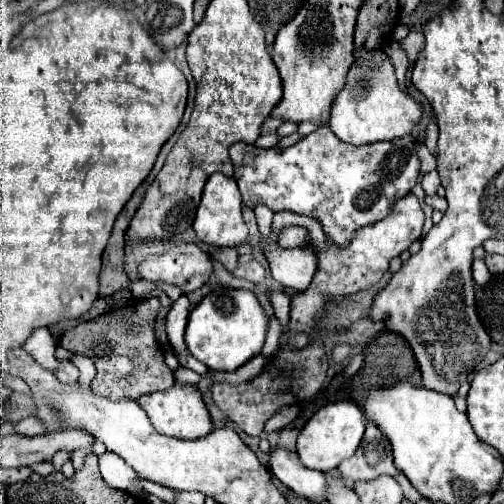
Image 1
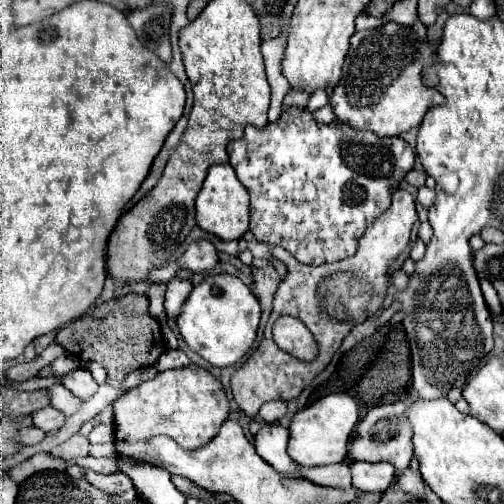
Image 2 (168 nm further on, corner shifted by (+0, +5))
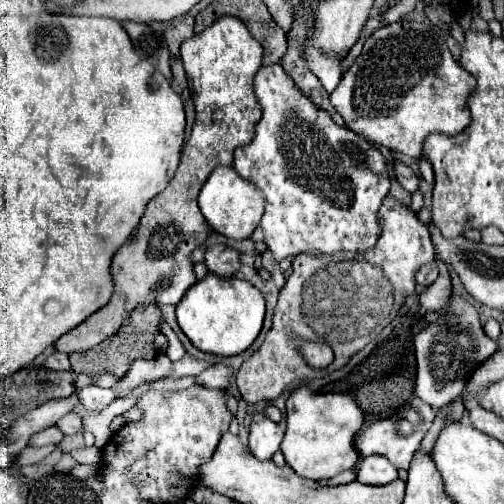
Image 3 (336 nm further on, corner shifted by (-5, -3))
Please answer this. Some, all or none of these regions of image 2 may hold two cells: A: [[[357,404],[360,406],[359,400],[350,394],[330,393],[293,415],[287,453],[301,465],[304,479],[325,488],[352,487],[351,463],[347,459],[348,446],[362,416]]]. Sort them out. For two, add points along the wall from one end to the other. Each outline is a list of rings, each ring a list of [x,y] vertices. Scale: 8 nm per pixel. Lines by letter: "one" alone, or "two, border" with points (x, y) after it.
A: two, border (346, 461), (324, 465), (302, 467)

